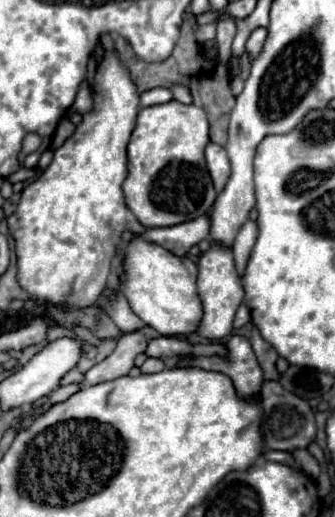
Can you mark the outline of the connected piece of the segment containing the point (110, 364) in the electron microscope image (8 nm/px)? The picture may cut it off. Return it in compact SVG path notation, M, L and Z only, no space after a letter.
M139 331L135 333L127 333L121 335L117 341L115 351L103 359L101 363L93 365L87 373L85 373L85 381L87 385L97 385L103 381L113 381L119 379L123 375L129 373L129 369L133 367L133 361L139 353L143 353L147 347L147 337Z

